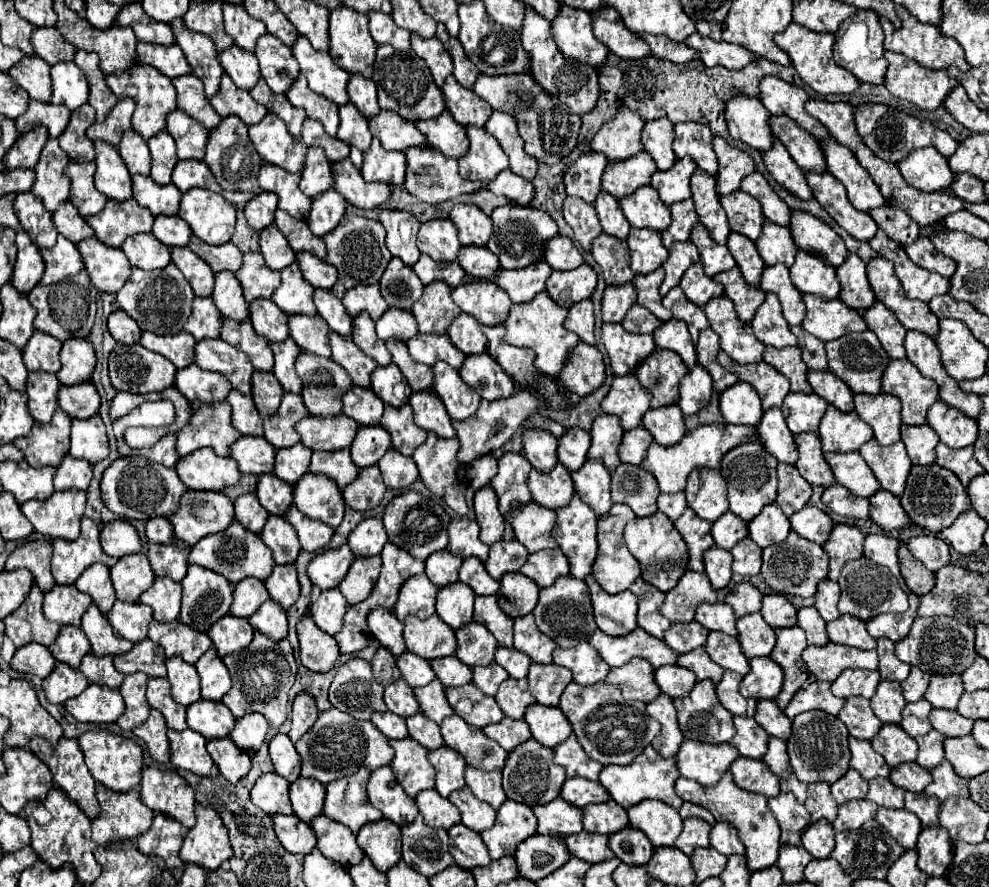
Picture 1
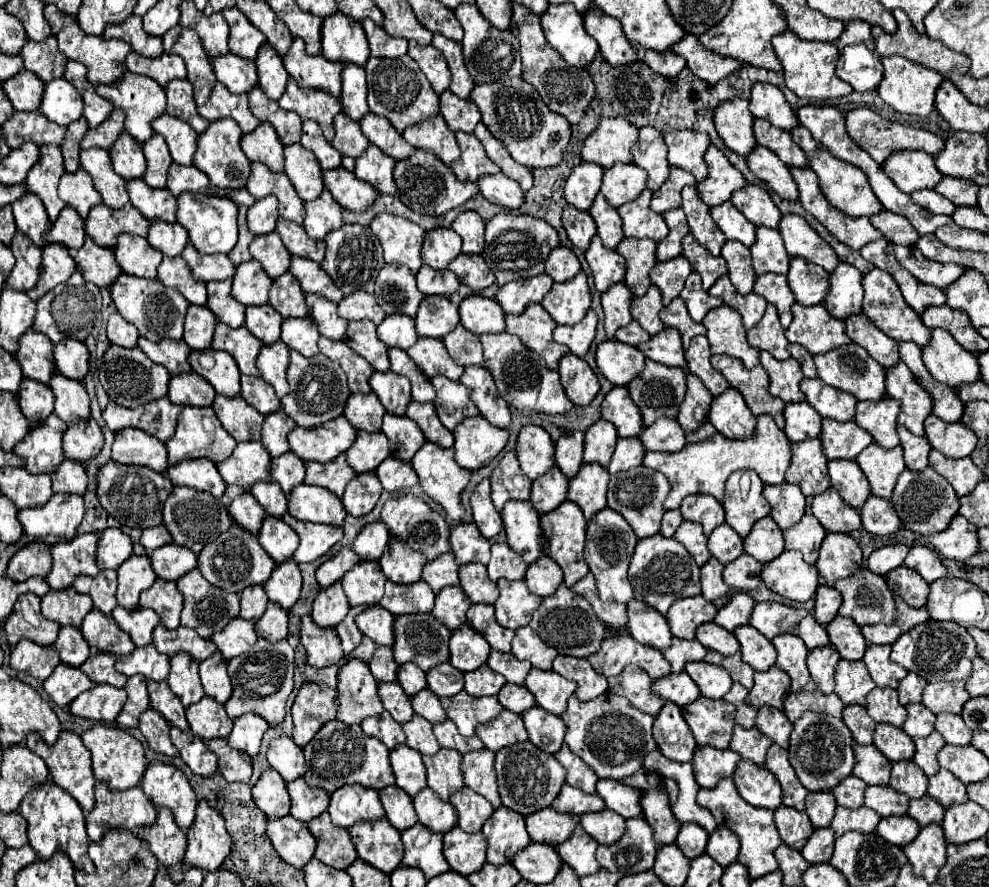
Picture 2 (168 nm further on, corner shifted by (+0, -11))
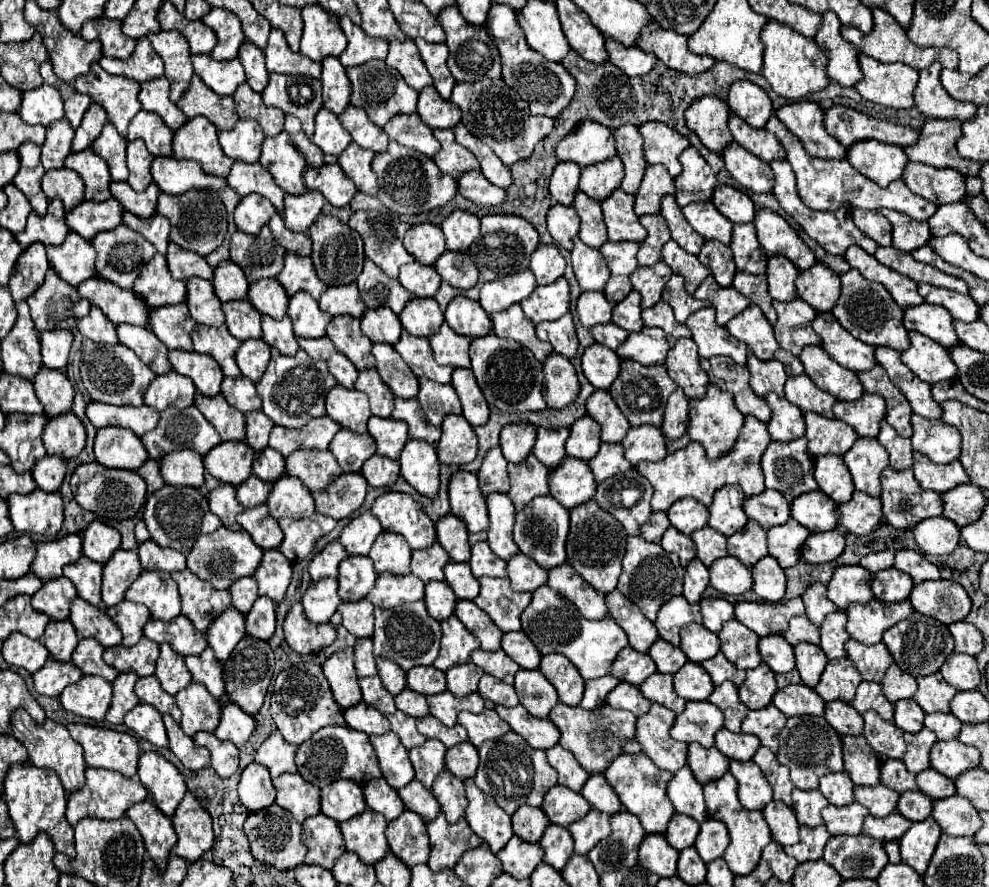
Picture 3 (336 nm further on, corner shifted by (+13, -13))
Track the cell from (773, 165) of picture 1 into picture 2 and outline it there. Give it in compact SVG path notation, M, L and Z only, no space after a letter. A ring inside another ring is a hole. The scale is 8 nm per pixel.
M757 146L749 156L747 156L747 164L751 168L751 172L769 184L771 190L775 190L783 200L797 200L799 198L799 190L795 188L795 180L791 180L791 172L789 166L785 166L779 156L775 152L771 152L769 148Z

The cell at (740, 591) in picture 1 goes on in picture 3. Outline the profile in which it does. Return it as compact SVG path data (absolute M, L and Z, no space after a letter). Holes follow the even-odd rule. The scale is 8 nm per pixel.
M702 598L700 600L700 612L704 618L704 626L714 634L720 632L722 624L726 620L734 618L734 606L722 598Z

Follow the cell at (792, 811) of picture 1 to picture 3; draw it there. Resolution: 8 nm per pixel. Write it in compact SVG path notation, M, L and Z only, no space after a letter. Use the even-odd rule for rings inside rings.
M772 800L770 804L766 804L762 814L764 814L766 824L772 830L772 838L778 844L788 846L788 844L796 844L798 842L800 824L798 824L798 820L796 820L796 816L794 816L790 806L786 806L786 804L778 802L778 800Z

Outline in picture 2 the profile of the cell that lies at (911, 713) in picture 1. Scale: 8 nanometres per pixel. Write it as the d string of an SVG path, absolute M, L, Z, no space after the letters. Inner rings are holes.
M907 704L907 720L903 724L903 730L911 738L925 738L929 736L935 728L935 714L927 710L923 704Z

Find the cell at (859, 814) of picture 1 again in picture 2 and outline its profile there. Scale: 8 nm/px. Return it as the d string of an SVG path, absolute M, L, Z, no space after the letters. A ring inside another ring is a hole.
M837 806L831 828L835 830L835 836L843 836L849 830L873 832L877 828L879 820L881 820L881 816L875 810L867 808L867 806L861 806L857 810L847 810L847 808Z

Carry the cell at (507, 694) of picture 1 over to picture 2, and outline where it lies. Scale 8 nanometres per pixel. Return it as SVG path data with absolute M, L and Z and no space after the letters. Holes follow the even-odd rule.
M505 684L499 694L497 694L501 706L505 710L511 710L515 714L523 714L529 708L535 706L535 698L531 696L531 692L525 686L515 686L515 684Z

